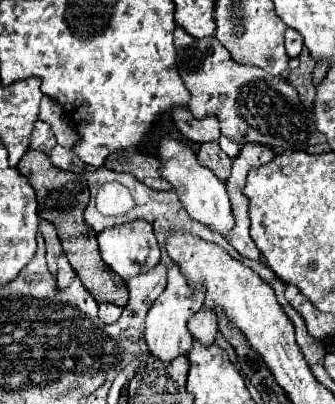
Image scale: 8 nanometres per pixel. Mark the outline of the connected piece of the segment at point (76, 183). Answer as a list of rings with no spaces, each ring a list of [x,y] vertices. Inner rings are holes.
[[[28,149],[24,153],[24,157],[20,159],[18,171],[22,175],[26,175],[30,185],[34,187],[40,217],[54,223],[54,227],[58,229],[58,237],[62,241],[62,247],[64,247],[64,253],[68,255],[70,265],[74,267],[76,275],[80,277],[84,287],[90,291],[90,295],[96,299],[96,303],[114,303],[118,307],[126,307],[126,303],[128,303],[126,283],[114,271],[110,271],[110,267],[102,261],[98,243],[96,243],[96,233],[84,221],[84,209],[86,209],[88,197],[90,197],[86,177],[54,167],[46,153],[32,151],[32,149]]]

